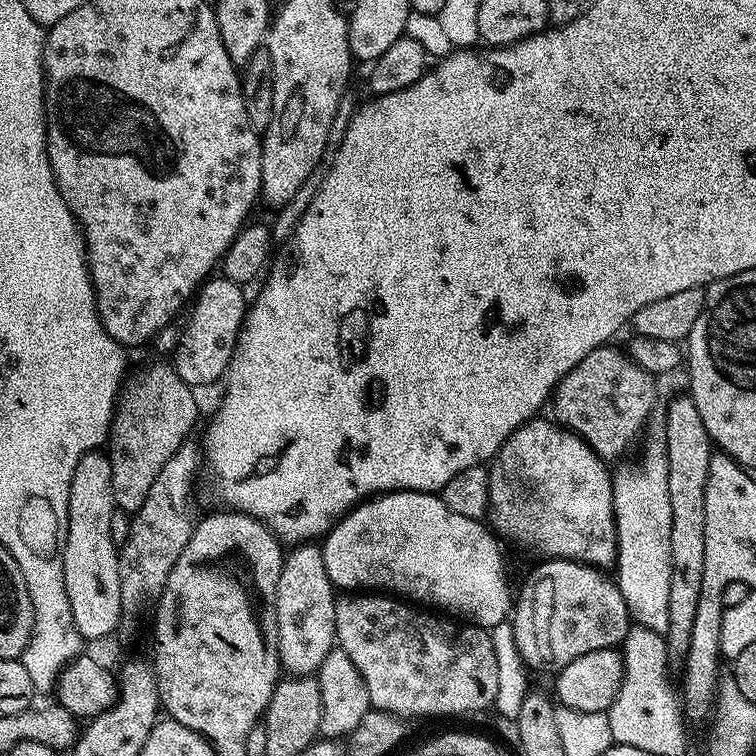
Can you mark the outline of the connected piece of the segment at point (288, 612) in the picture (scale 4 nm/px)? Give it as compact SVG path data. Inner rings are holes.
M300 542L284 557L276 587L276 642L280 663L294 674L310 674L337 643L337 593L326 574L324 553L316 542Z

